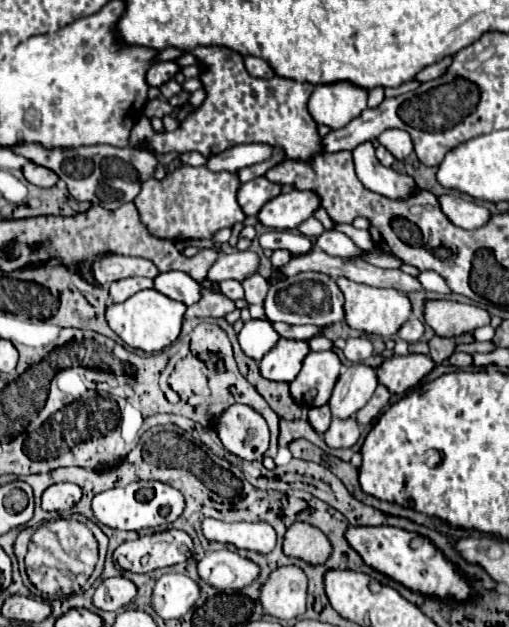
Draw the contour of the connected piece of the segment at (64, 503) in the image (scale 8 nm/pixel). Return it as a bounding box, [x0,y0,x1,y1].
[41,483,81,511]

